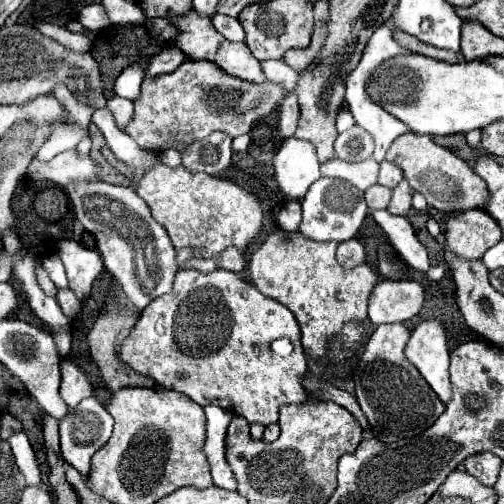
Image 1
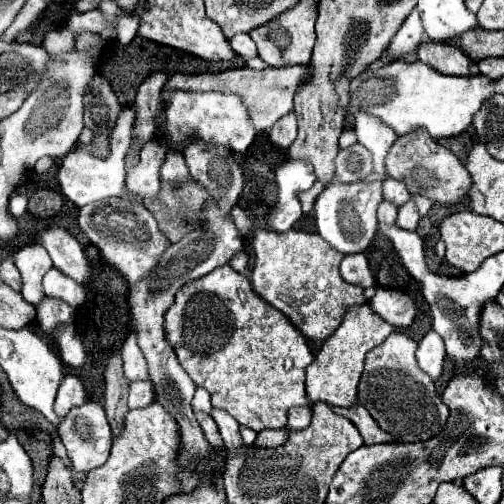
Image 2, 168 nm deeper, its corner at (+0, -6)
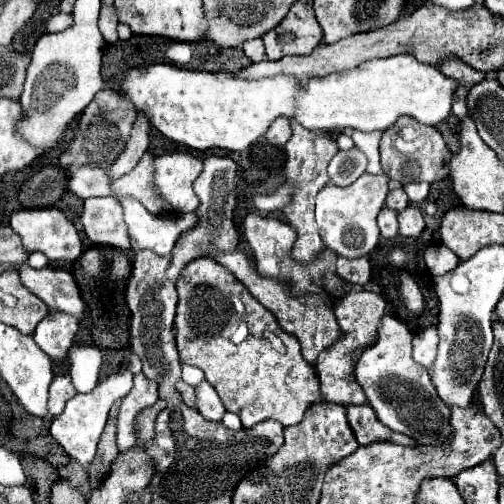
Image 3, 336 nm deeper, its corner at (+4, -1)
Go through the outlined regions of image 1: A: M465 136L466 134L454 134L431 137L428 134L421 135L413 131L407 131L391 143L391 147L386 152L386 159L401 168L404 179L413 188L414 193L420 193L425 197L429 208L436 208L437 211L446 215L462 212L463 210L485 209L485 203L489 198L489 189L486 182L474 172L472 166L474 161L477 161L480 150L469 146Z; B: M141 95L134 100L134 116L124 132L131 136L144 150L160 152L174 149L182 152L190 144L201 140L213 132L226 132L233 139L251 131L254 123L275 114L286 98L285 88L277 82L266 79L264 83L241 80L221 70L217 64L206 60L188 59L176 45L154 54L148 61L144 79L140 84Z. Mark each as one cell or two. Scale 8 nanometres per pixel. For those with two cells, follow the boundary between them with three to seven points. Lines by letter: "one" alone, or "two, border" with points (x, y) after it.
A: two, border (433, 137), (432, 139), (437, 144), (448, 147), (456, 155), (471, 164)
B: two, border (187, 59), (168, 73), (144, 79)

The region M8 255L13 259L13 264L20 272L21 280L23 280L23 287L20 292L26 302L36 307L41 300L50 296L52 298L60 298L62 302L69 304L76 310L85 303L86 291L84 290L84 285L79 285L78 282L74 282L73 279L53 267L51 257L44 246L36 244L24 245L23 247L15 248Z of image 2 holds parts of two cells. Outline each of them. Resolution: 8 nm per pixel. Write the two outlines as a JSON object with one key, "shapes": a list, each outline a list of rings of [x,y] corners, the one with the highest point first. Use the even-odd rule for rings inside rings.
{"shapes":[[[[36,244],[15,248],[8,255],[13,259],[13,264],[23,280],[20,291],[22,298],[36,307],[46,297],[42,280],[47,271],[53,267],[51,257],[44,246]]],[[[52,267],[43,276],[42,286],[46,297],[60,298],[62,302],[69,304],[76,310],[85,303],[86,291],[84,285],[74,282],[73,279],[65,276],[55,267]]]]}

